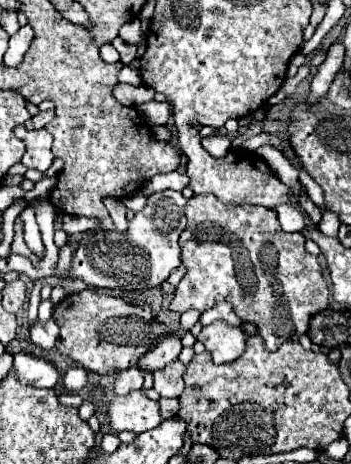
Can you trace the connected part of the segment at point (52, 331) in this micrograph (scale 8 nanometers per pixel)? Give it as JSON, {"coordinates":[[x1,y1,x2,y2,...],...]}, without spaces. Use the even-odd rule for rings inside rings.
{"coordinates":[[52,318,48,322,36,320,34,326,30,328,30,340,32,340,32,344,36,344,42,350,52,350,56,338,58,338,58,324]]}

